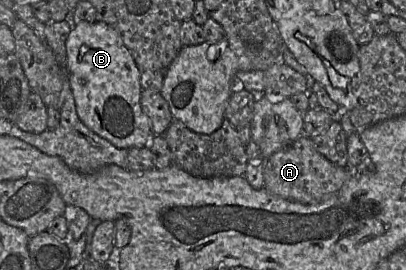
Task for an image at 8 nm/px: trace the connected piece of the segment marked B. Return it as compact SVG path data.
M102 21L73 25L66 40L67 76L81 121L93 132L119 148L148 147L152 132L150 119L141 107L142 86L139 69L121 35Z

